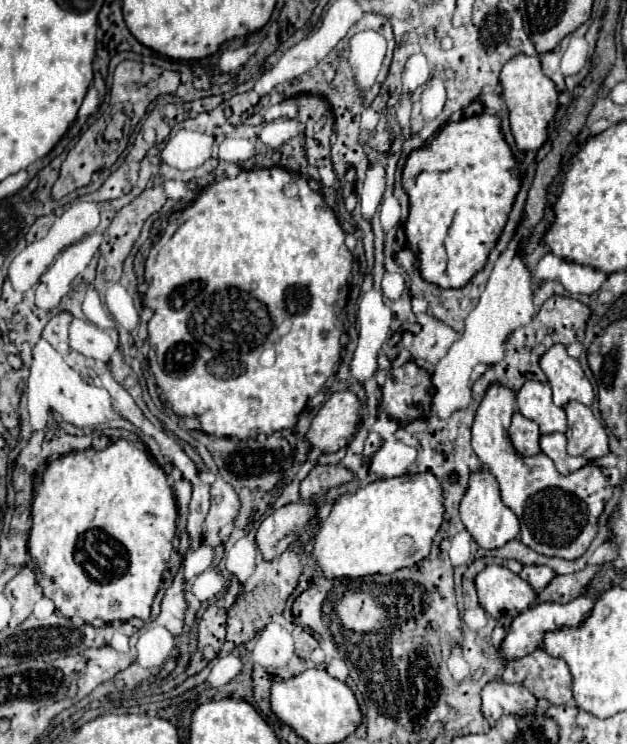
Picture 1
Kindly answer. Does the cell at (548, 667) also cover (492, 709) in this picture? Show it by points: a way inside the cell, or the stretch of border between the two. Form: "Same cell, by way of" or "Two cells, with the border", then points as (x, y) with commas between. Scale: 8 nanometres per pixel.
Two cells, with the border (501, 676), (505, 682), (523, 684), (523, 686), (526, 686), (538, 699)

